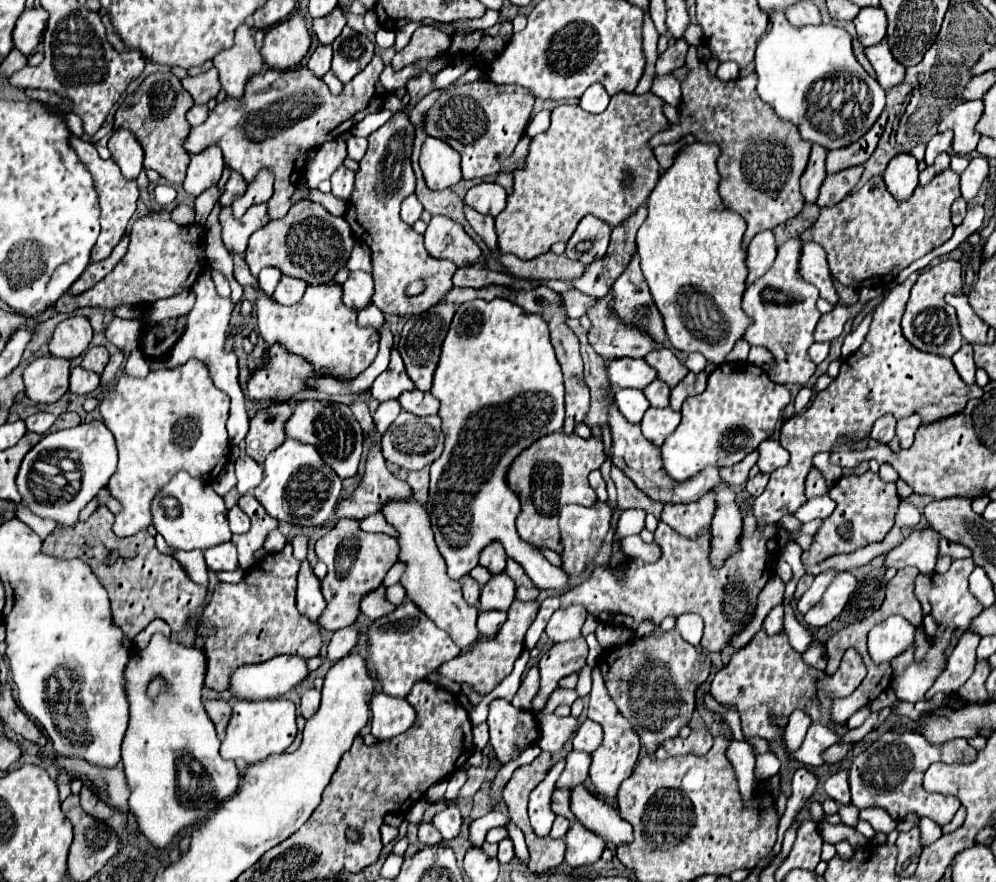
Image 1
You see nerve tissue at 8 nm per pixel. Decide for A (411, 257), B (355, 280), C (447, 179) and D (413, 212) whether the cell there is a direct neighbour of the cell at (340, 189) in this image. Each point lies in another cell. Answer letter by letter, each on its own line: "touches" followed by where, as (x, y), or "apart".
A: touches (354, 187)
B: apart
C: apart
D: apart

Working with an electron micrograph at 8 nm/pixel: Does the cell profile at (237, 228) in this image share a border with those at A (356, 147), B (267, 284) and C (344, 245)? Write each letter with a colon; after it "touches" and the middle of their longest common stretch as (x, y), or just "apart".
A: apart
B: apart
C: touches (251, 235)

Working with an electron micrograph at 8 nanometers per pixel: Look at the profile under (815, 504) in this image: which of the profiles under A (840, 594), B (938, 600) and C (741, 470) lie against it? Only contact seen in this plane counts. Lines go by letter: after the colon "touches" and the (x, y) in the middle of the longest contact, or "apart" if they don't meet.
A: apart
B: apart
C: apart

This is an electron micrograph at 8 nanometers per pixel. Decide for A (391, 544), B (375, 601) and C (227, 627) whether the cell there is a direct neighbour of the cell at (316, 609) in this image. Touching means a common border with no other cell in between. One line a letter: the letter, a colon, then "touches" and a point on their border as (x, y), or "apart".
A: touches (325, 601)
B: apart
C: touches (296, 601)

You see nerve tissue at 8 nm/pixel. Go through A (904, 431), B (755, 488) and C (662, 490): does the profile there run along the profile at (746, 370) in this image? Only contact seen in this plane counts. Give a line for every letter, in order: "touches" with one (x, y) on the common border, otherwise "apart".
A: apart
B: apart
C: touches (685, 480)

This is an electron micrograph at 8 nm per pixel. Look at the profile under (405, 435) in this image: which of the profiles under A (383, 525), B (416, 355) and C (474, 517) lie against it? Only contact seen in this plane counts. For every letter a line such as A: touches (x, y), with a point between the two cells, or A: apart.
A: apart
B: apart
C: touches (443, 440)

